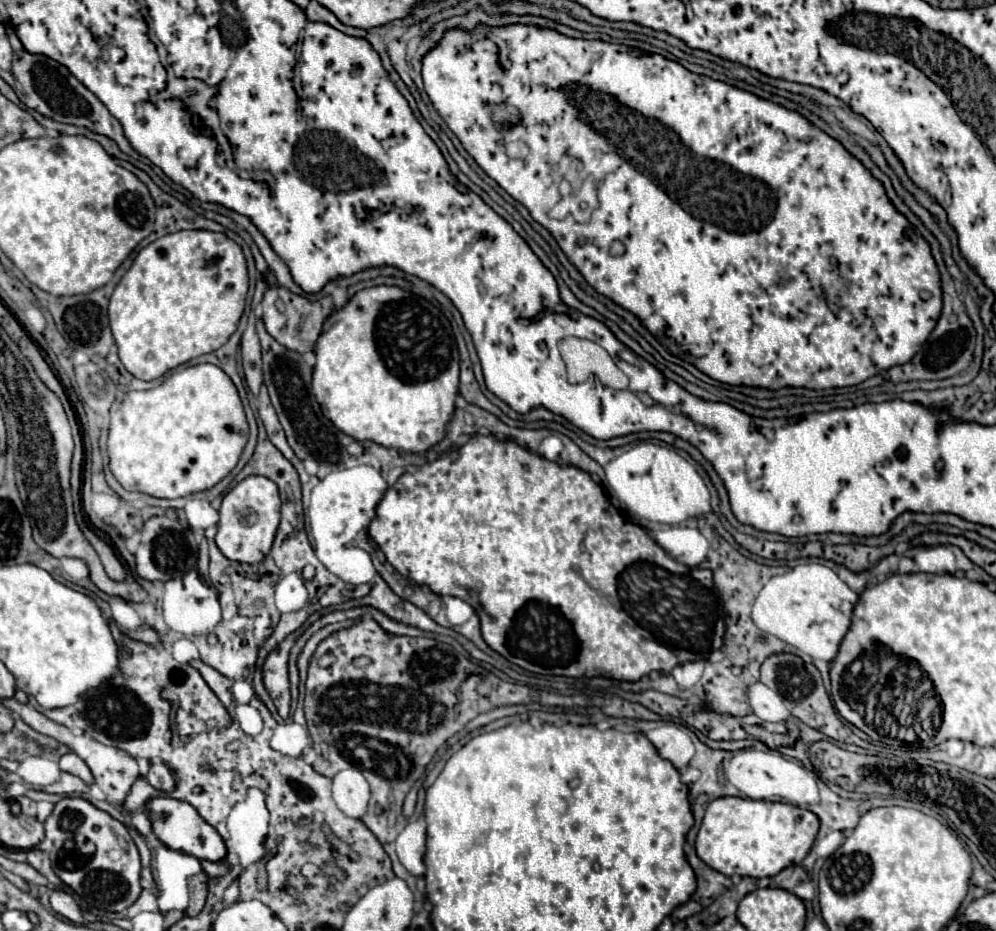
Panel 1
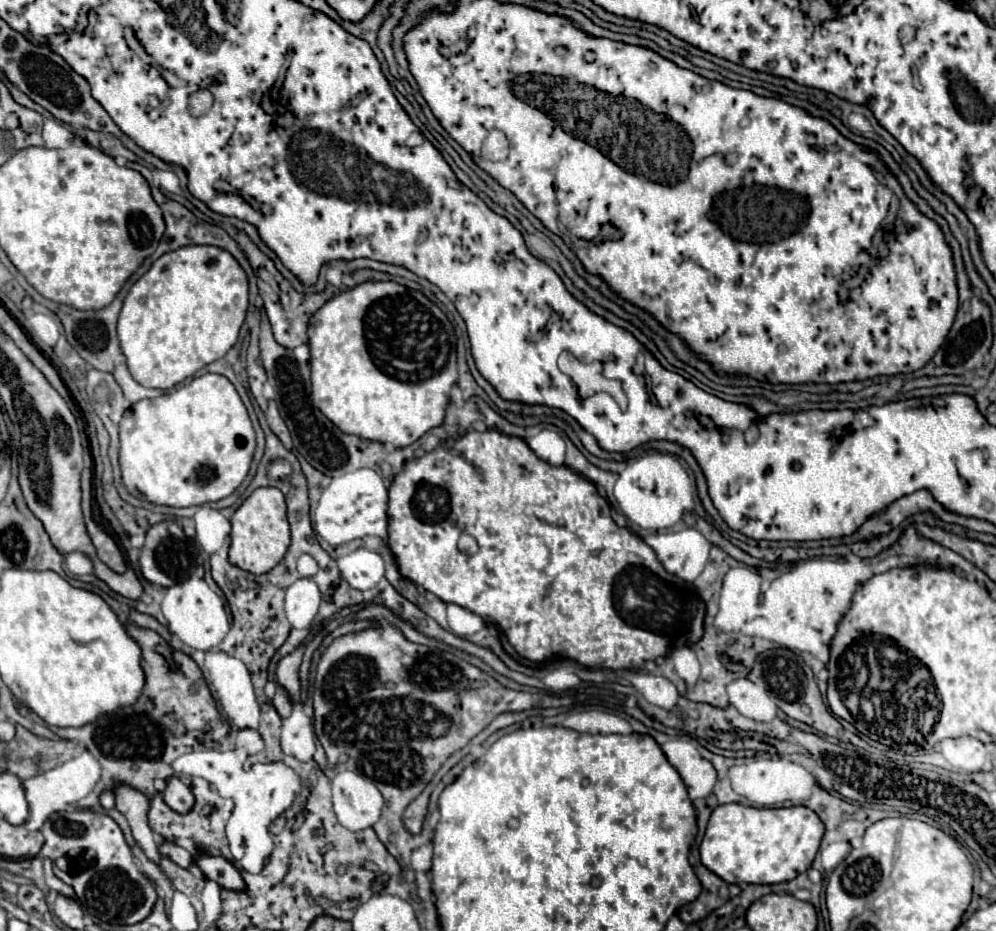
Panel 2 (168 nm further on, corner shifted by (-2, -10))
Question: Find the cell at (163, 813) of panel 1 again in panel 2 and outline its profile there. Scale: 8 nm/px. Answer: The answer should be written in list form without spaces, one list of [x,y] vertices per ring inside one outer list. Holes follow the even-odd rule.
[[[203,853],[195,861],[197,861],[197,867],[201,867],[201,871],[207,875],[207,879],[219,883],[221,887],[231,889],[231,891],[243,891],[245,889],[245,881],[243,881],[241,873],[227,859]]]

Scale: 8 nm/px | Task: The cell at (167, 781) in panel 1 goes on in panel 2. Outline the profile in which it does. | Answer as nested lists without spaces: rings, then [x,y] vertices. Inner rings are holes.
[[[177,777],[167,779],[167,789],[165,789],[165,793],[163,793],[163,799],[165,799],[165,803],[167,803],[173,811],[177,811],[177,813],[181,813],[181,815],[189,813],[189,811],[193,809],[193,805],[195,805],[195,795],[193,795],[191,787],[185,785],[185,783],[183,783],[181,779],[177,779]]]

